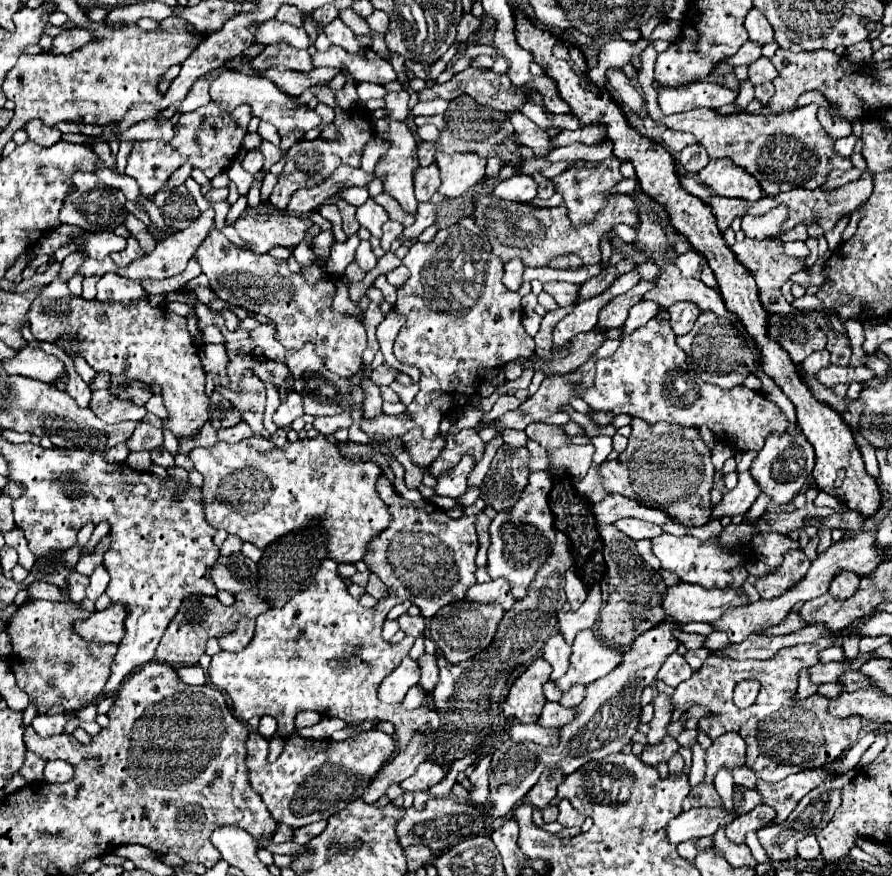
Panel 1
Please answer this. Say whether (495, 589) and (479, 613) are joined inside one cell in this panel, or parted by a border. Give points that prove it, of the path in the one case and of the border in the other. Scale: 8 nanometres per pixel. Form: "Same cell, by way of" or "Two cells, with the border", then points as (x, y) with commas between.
Two cells, with the border (465, 599), (467, 601), (476, 601), (483, 603), (497, 602), (498, 604), (501, 604), (504, 607), (505, 611)

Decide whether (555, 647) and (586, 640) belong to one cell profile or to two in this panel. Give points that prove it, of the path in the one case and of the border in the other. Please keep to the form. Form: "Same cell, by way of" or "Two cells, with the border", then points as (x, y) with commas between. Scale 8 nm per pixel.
Two cells, with the border (555, 681), (559, 680), (568, 671), (569, 659), (572, 653), (571, 645)

